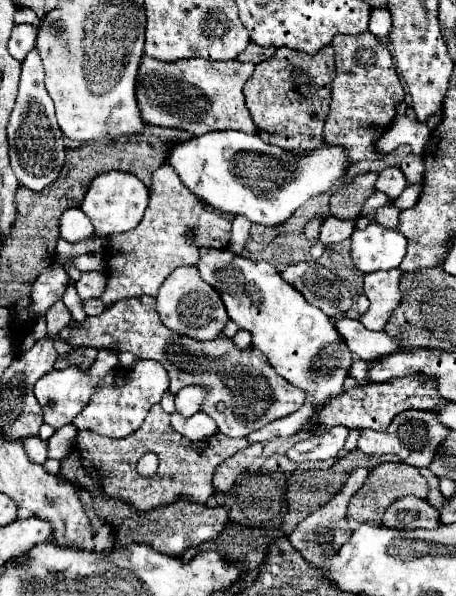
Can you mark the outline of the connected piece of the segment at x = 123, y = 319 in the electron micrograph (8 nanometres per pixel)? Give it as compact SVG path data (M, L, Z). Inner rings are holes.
M153 296L119 300L103 314L87 316L83 322L71 320L69 326L73 328L73 334L63 342L71 348L91 346L97 350L105 348L113 352L133 352L137 358L151 358L161 362L171 378L171 394L177 394L185 386L205 388L207 396L201 404L201 412L211 416L217 422L219 432L229 438L245 438L265 424L293 414L307 398L303 390L281 378L265 354L261 354L261 350L255 346L241 350L227 336L199 342L165 328L155 310Z

